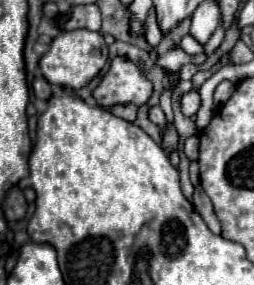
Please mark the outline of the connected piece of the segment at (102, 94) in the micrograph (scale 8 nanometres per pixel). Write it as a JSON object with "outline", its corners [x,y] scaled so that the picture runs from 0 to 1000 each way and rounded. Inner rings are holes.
{"outline":[[[453,200],[437,214],[429,256],[366,319],[366,340],[406,382],[429,382],[453,361],[531,361],[547,375],[579,361],[587,333],[594,291],[571,277],[571,263],[531,221],[484,200]]]}

